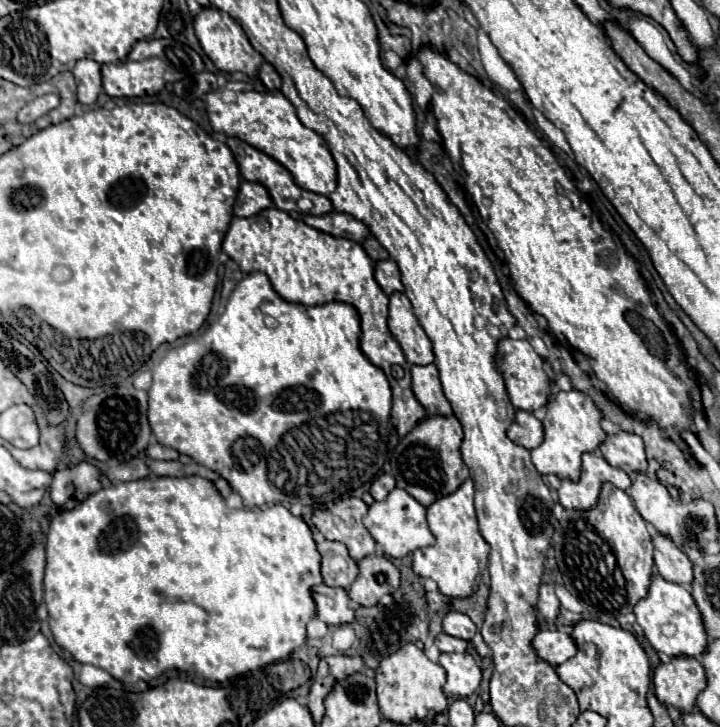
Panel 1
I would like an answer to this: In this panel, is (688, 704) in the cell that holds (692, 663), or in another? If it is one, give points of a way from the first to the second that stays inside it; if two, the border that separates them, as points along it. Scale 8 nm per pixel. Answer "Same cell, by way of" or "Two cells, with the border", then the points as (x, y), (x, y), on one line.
Same cell, by way of (695, 680)

